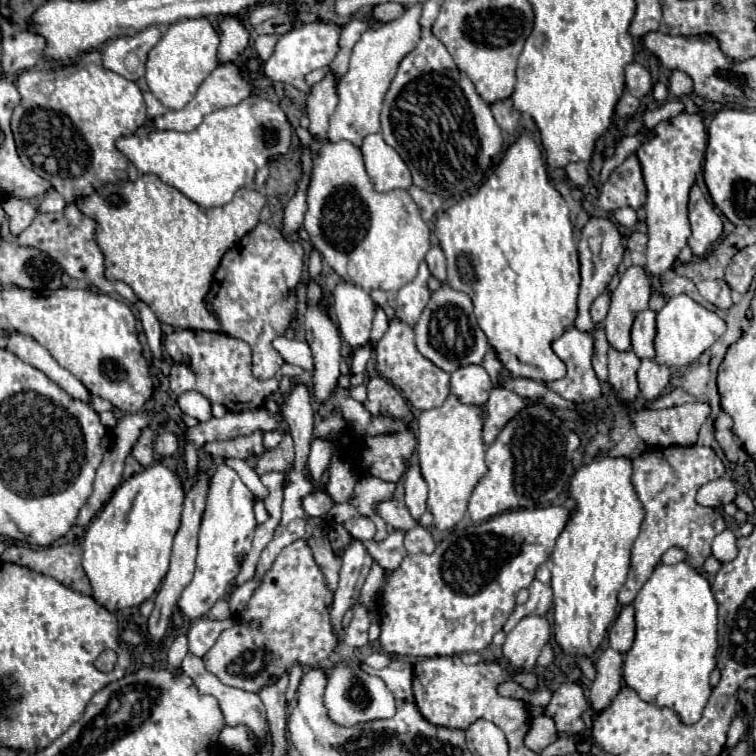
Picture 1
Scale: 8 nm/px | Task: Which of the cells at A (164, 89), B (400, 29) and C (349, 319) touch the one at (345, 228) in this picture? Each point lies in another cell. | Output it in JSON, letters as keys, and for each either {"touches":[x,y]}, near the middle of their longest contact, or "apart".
{"A":"apart","B":{"touches":[345,140]},"C":{"touches":[357,286]}}

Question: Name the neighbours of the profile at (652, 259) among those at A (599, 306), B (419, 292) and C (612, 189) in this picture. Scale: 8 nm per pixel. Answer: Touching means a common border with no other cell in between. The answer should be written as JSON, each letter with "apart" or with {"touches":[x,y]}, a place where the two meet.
{"A":"apart","B":"apart","C":{"touches":[642,177]}}

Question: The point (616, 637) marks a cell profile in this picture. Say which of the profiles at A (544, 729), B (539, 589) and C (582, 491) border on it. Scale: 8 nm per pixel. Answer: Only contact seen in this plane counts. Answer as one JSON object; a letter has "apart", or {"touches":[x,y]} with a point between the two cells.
{"A":"apart","B":"apart","C":{"touches":[612,622]}}

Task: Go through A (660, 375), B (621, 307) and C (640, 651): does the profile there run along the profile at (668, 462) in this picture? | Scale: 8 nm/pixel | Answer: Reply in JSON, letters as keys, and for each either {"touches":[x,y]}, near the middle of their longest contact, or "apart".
{"A":"apart","B":"apart","C":{"touches":[645,582]}}

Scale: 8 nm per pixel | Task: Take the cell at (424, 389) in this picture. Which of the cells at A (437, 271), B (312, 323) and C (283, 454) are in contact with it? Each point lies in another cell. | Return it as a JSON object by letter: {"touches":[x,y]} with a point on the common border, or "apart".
{"A":"apart","B":"apart","C":"apart"}

